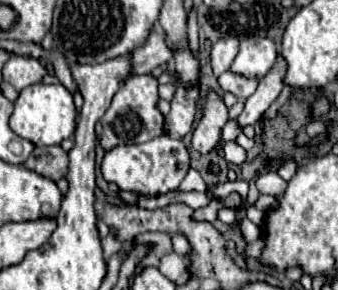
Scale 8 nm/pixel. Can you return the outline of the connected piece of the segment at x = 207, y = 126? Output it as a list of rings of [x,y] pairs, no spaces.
[[[215,91],[205,93],[201,107],[201,119],[193,131],[193,149],[199,153],[209,153],[221,139],[221,131],[229,121],[229,109]]]

